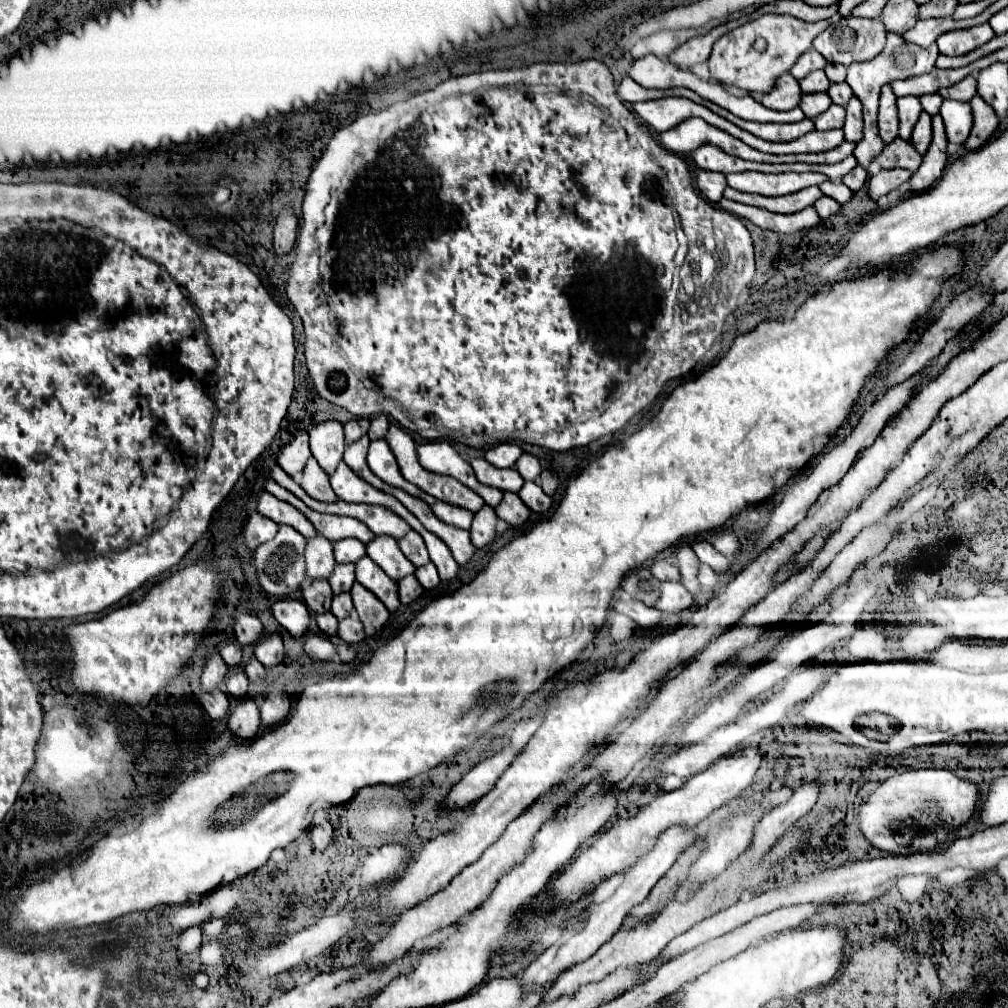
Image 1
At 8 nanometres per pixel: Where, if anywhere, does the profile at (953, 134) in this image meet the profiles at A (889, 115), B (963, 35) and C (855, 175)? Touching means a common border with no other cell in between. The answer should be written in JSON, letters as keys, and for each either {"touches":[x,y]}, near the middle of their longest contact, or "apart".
{"A":"apart","B":"apart","C":"apart"}

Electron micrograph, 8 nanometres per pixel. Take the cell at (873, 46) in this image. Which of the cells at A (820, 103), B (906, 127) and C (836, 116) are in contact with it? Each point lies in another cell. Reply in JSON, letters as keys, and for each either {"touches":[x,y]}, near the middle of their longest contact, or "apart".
{"A":"apart","B":"apart","C":"apart"}

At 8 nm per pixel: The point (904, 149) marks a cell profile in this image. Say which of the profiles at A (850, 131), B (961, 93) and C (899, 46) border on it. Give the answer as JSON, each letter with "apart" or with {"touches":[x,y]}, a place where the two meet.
{"A":"apart","B":"apart","C":{"touches":[879,153]}}

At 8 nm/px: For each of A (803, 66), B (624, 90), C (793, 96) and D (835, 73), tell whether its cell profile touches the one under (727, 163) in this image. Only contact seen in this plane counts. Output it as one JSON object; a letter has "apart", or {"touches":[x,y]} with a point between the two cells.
{"A":"apart","B":"apart","C":"apart","D":"apart"}

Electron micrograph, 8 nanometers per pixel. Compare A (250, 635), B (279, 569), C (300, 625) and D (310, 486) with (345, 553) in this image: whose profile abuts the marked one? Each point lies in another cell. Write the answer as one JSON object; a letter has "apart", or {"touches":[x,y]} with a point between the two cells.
{"A":"apart","B":"apart","C":"apart","D":"apart"}

